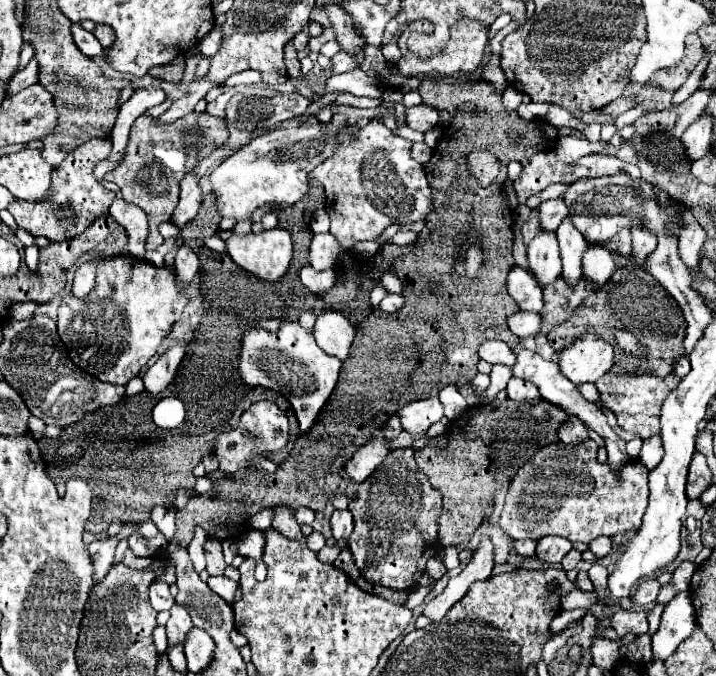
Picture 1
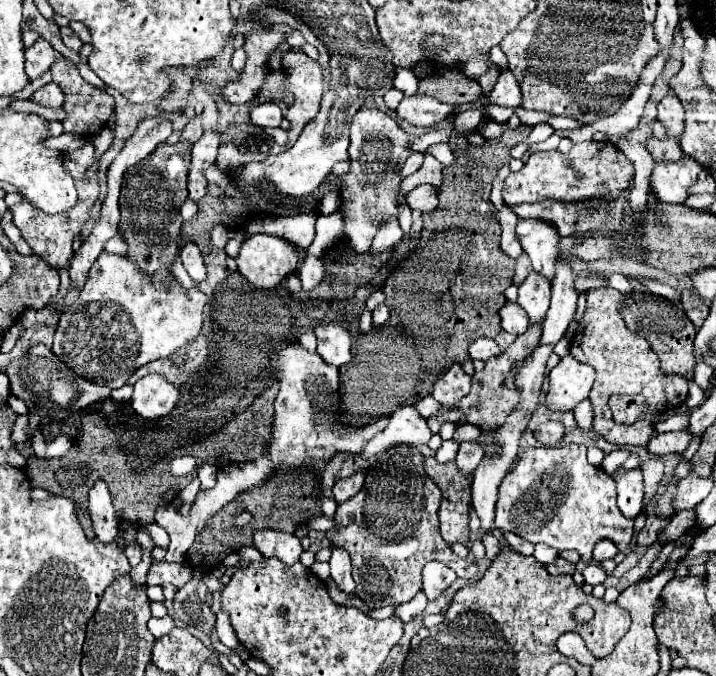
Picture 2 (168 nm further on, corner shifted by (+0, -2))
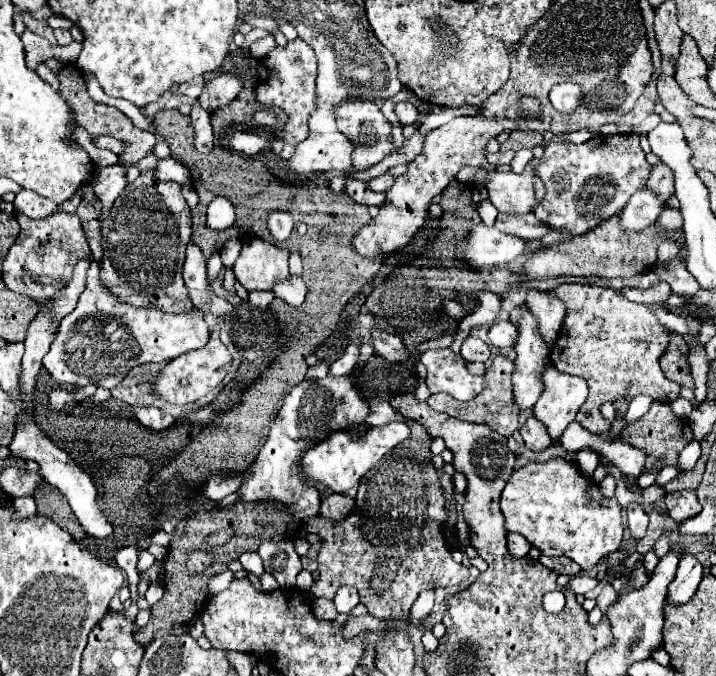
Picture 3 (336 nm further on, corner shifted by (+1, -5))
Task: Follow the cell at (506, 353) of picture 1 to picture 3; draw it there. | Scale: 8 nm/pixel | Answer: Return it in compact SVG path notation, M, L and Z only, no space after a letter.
M468 336L462 344L462 358L466 362L486 362L490 358L490 348L478 336Z

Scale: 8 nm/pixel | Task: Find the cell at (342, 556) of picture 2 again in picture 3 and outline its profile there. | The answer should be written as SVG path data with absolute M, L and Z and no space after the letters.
M340 586L340 590L336 592L336 598L334 598L336 610L342 614L348 614L358 602L360 602L358 592L352 586Z

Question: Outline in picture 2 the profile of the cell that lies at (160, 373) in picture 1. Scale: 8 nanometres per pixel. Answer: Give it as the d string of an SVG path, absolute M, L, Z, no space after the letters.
M147 375L133 385L131 407L143 419L159 419L169 415L179 401L179 391L161 375Z

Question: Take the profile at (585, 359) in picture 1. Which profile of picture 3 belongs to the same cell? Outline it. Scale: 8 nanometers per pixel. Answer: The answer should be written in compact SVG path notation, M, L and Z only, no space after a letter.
M550 366L544 372L544 390L534 404L534 416L548 428L552 438L558 438L576 418L586 396L588 386L584 378L564 374Z

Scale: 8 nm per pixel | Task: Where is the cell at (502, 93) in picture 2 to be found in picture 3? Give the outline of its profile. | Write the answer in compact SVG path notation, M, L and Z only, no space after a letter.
M400 102L398 106L396 106L396 116L398 116L398 120L404 124L404 126L408 126L408 124L414 124L416 120L418 120L418 116L420 116L420 112L416 110L416 106L414 104L410 104L410 102Z

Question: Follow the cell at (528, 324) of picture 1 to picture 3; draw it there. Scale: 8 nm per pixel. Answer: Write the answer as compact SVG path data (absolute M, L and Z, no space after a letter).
M500 320L492 324L492 330L488 332L488 338L492 342L492 346L496 348L512 348L516 342L518 330L510 320Z

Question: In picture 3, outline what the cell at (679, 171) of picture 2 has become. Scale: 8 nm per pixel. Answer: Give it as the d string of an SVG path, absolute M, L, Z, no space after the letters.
M642 188L630 198L628 206L620 212L622 230L644 230L652 222L656 222L662 210L664 210L662 198L654 190Z

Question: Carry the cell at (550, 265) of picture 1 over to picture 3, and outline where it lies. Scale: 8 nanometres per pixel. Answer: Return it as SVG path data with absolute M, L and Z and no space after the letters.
M530 308L522 310L518 318L518 340L514 344L516 352L516 374L514 374L514 394L520 410L532 408L542 392L542 374L546 370L548 346L538 332L538 318Z

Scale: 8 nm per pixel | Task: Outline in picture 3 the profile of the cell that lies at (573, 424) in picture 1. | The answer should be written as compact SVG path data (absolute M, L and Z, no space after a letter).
M530 416L526 420L526 424L520 428L520 434L524 438L524 444L528 450L544 450L548 446L552 446L552 438L546 430L546 426L542 422L538 422L534 416Z

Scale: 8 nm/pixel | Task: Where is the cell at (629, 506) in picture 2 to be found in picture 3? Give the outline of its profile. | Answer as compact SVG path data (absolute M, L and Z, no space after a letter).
M630 502L626 508L626 514L628 514L628 528L630 528L632 538L640 540L648 528L648 514L638 502Z

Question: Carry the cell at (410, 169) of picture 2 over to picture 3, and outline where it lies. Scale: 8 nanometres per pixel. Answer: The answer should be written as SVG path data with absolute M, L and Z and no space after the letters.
M382 174L382 176L378 176L378 178L372 178L372 180L368 182L368 188L376 190L376 192L386 192L388 188L392 188L394 180L396 180L396 178L394 178L392 174Z

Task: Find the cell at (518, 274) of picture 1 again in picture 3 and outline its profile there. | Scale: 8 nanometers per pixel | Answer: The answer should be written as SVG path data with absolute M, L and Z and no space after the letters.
M478 292L478 298L480 298L480 306L460 322L459 330L455 334L456 339L450 347L457 355L460 355L461 345L468 337L471 328L482 326L482 324L492 324L492 320L496 320L496 316L500 314L502 298L498 294Z

